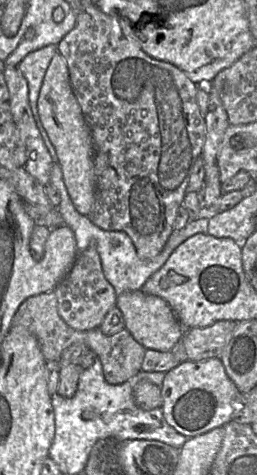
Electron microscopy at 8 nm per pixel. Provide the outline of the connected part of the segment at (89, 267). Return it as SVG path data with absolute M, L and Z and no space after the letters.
M95 241L78 252L67 275L55 287L57 309L63 321L72 329L87 331L99 328L107 312L116 305L117 295L113 286L106 280Z

